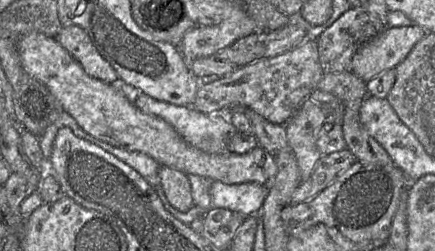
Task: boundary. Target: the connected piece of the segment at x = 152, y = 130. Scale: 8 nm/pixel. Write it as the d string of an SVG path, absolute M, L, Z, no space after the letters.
M29 33L18 41L23 69L44 84L88 134L114 147L144 153L159 164L185 174L195 174L227 185L255 182L267 189L275 183L278 172L275 157L258 145L245 154L225 152L210 154L189 145L177 131L161 118L148 115L130 103L121 90L90 77L55 39L41 33Z

